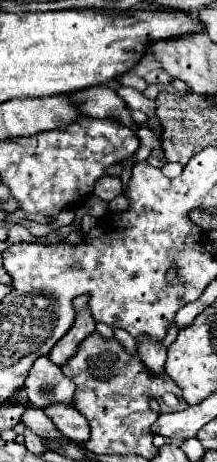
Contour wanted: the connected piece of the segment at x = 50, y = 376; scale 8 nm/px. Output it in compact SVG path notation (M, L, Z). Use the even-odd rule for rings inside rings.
M47 356L37 360L25 380L23 390L27 392L29 404L37 408L47 408L51 404L73 406L75 384L69 380L59 366L55 366Z

